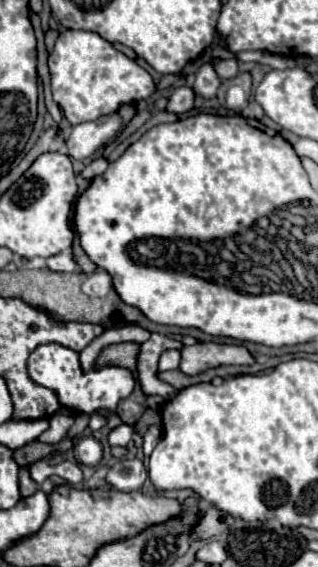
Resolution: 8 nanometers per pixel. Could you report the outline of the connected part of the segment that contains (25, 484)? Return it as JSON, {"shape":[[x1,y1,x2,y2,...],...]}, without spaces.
{"shape":[[20,469,20,493,22,493,22,497,32,495,36,489,38,489,38,485,30,479,28,471,26,469]]}

